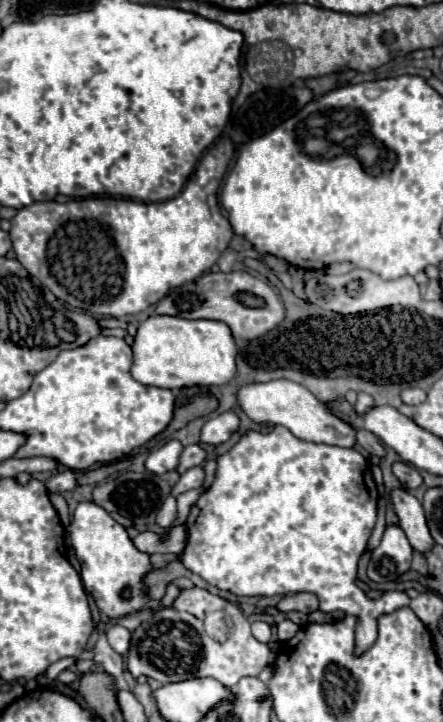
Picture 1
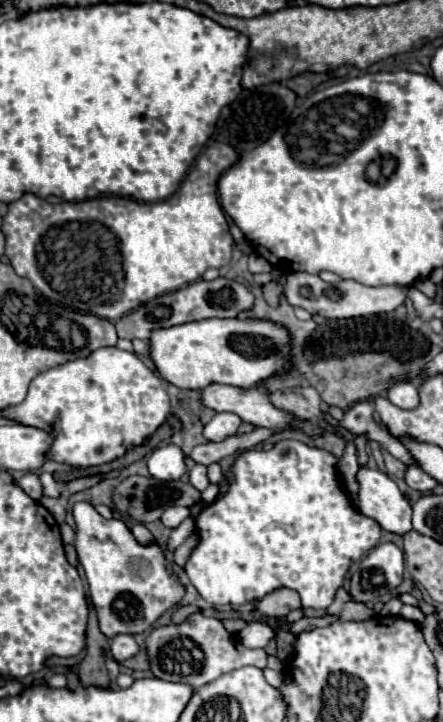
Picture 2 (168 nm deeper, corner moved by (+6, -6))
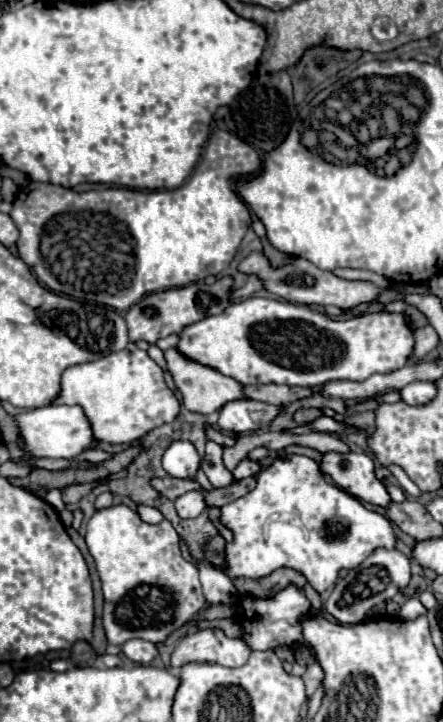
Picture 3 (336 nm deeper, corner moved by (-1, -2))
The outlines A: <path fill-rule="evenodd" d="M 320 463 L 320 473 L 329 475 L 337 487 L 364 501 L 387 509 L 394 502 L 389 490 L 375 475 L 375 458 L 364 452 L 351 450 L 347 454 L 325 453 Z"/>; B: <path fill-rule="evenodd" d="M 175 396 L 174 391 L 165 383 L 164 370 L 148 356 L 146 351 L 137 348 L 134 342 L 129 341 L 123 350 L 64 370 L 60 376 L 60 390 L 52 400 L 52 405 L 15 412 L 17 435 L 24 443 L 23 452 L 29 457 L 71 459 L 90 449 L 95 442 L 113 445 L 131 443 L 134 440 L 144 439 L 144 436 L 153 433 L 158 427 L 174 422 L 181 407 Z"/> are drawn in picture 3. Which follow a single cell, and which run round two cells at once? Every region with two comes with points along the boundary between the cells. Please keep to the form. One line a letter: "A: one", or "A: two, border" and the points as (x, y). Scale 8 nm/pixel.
A: one
B: two, border (52, 405), (78, 405), (82, 409), (88, 421), (92, 437), (96, 441)

